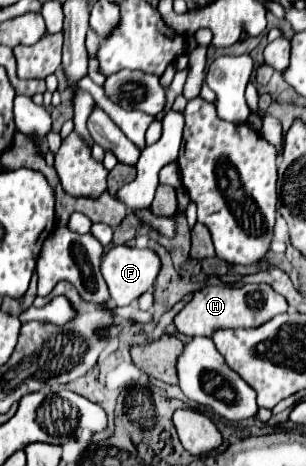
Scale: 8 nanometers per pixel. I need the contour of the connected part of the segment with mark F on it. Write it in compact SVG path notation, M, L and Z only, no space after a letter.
M113 245L101 261L101 273L103 279L109 287L111 299L117 307L125 307L131 305L133 301L137 301L137 297L141 293L145 293L147 289L151 289L157 273L161 269L161 261L157 257L155 251L151 249L137 249L137 247L129 247L129 245Z

